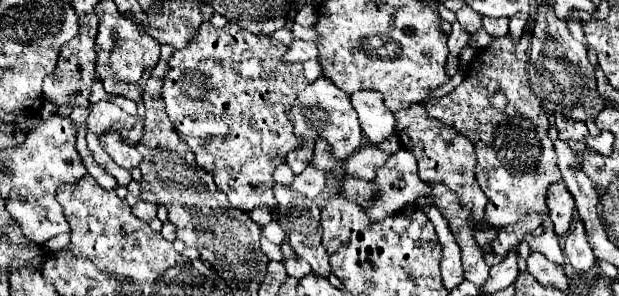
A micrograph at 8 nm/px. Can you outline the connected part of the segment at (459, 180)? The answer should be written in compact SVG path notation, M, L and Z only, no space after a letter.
M415 104L403 112L397 112L395 120L397 120L395 128L397 128L397 136L399 136L401 146L405 150L413 152L413 156L417 158L419 178L429 184L441 182L449 190L453 190L459 196L459 202L471 210L469 224L475 232L491 230L493 226L489 226L485 222L487 196L483 194L483 190L479 188L479 184L475 180L475 144L467 136L457 132L453 126L443 124L435 118L429 118L423 104Z

